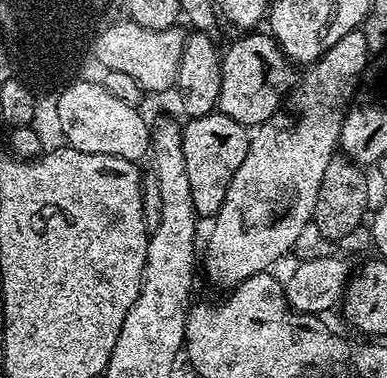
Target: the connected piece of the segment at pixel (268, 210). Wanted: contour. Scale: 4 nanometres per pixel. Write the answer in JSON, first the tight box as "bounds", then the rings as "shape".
{"bounds":[202,30,370,290],"shape":[[[357,30],[346,34],[346,38],[342,38],[338,42],[334,42],[334,46],[330,46],[320,56],[315,64],[307,69],[308,72],[299,77],[298,83],[294,91],[287,97],[286,103],[281,107],[280,111],[271,116],[266,123],[259,125],[251,133],[248,142],[248,153],[246,159],[242,162],[242,166],[238,166],[238,174],[234,174],[234,182],[230,182],[230,190],[226,190],[226,202],[222,202],[222,206],[218,210],[218,214],[211,221],[212,233],[208,236],[208,253],[203,253],[202,268],[208,271],[208,276],[223,290],[231,290],[236,285],[241,284],[246,278],[250,278],[259,272],[267,272],[276,264],[296,243],[300,240],[300,235],[312,224],[312,215],[314,214],[314,202],[318,198],[318,186],[322,186],[322,174],[326,174],[326,166],[330,166],[332,157],[337,155],[338,145],[340,142],[340,131],[342,130],[342,122],[348,113],[348,105],[352,103],[356,90],[360,86],[360,81],[365,72],[368,70],[370,63],[370,53],[368,43],[364,37],[363,31]]]}

